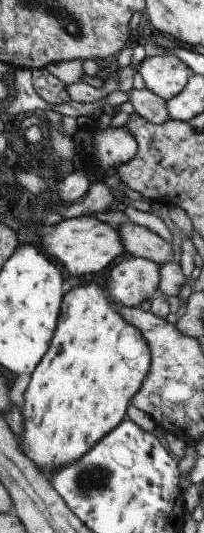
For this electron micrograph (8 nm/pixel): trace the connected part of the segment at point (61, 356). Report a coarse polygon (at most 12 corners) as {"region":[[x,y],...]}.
{"region":[[96,283],[64,294],[22,407],[40,471],[126,419],[150,347]]}

